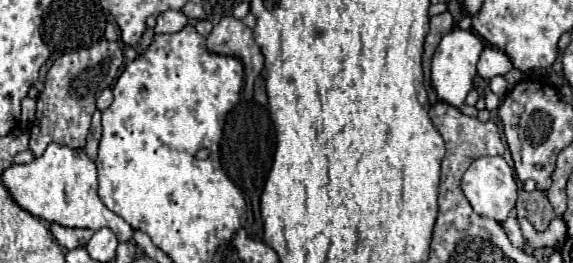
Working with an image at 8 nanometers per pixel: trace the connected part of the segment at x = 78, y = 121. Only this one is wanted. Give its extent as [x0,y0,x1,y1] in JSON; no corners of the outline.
[30,41,124,157]

